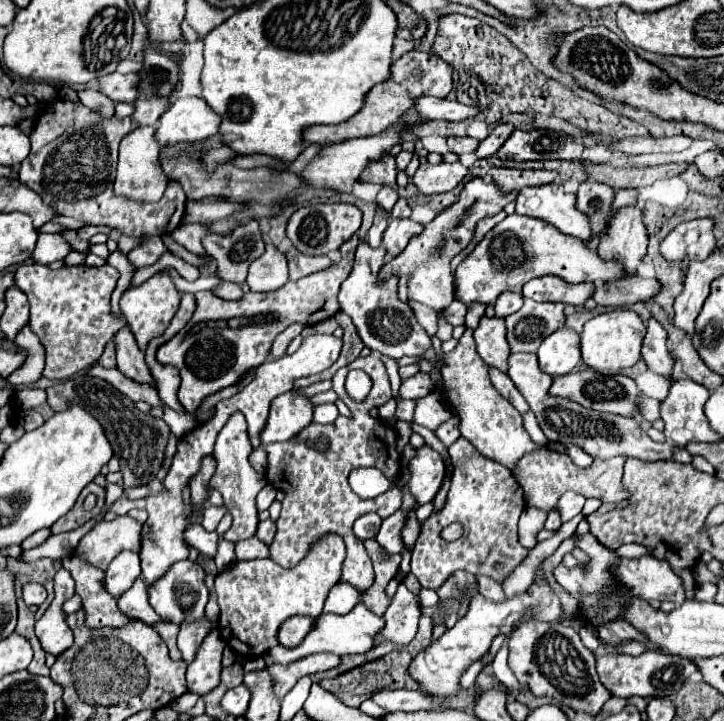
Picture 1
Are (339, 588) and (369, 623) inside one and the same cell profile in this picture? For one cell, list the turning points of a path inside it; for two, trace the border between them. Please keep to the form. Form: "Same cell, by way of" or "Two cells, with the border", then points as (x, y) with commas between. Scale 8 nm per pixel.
Two cells, with the border (323, 612), (334, 615), (347, 615), (348, 613), (350, 613), (350, 611), (353, 611), (355, 608), (357, 608), (359, 604), (362, 604), (363, 602)

